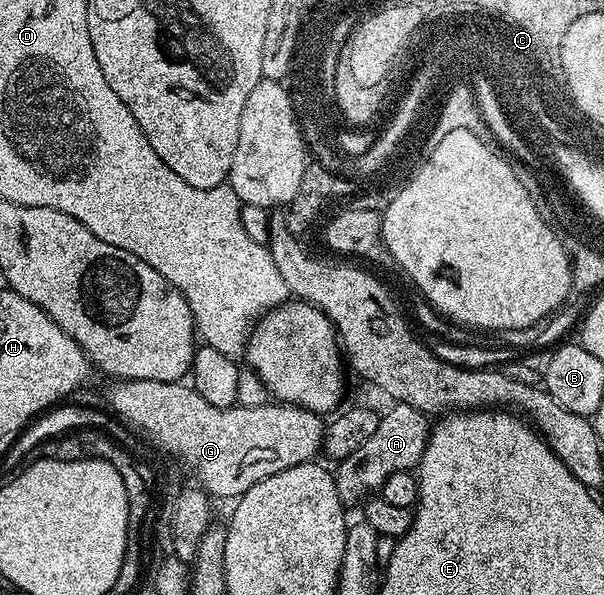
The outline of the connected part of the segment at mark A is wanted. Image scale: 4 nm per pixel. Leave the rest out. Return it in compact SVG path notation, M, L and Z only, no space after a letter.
M399 402L390 407L389 411L381 414L375 433L356 452L351 452L351 456L336 463L337 491L341 501L346 504L364 503L370 495L380 491L391 472L413 472L421 465L421 457L431 433L430 419L411 404Z

